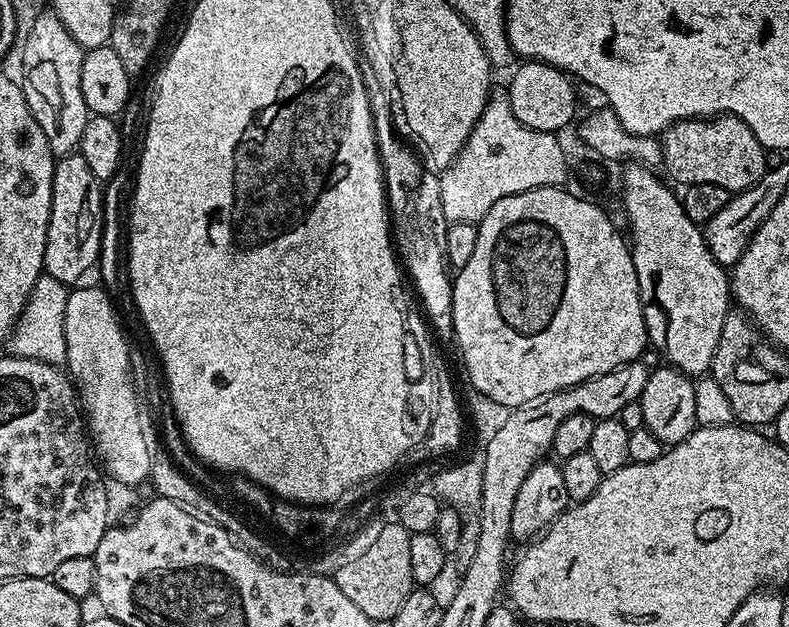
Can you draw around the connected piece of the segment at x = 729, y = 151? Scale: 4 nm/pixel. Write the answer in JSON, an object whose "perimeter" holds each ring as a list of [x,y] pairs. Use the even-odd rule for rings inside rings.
{"perimeter":[[[714,116],[699,120],[677,120],[662,134],[662,166],[680,183],[680,186],[698,182],[714,182],[729,194],[745,192],[762,179],[770,167],[766,149],[758,142],[754,130],[737,116]]]}

